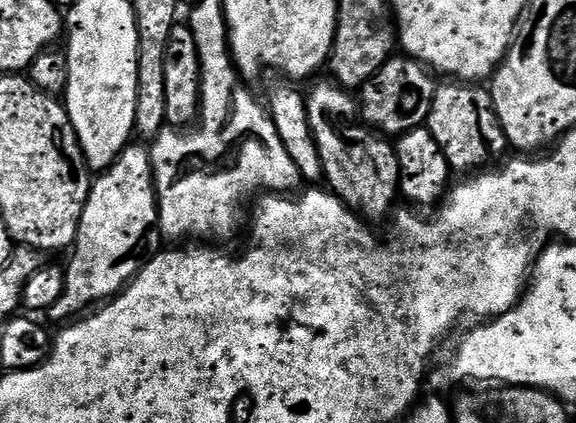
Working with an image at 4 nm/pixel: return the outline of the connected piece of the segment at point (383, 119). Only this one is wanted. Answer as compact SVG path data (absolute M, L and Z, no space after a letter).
M400 53L385 61L382 69L370 77L358 91L360 118L369 127L388 137L399 137L415 127L423 127L430 117L434 105L434 93L438 83L433 72L417 59Z

